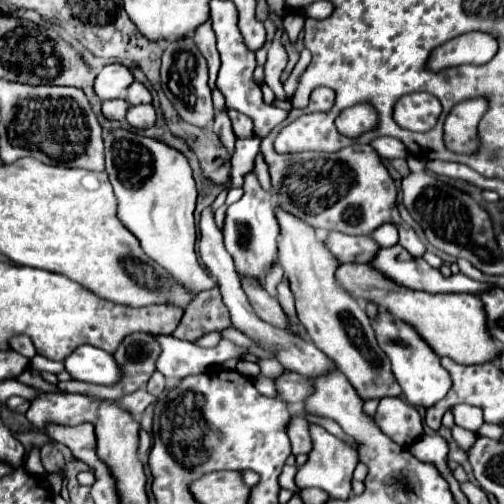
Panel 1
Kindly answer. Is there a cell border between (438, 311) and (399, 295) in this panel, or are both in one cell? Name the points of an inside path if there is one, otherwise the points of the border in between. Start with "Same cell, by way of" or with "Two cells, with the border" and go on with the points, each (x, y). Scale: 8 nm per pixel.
Same cell, by way of (419, 307)

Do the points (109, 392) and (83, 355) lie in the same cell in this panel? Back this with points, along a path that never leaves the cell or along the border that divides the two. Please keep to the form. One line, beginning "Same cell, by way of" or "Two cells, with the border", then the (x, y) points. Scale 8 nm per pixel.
Two cells, with the border (74, 380), (93, 385), (116, 385), (120, 378), (123, 377), (123, 370), (120, 368), (119, 363), (116, 362), (113, 354)

